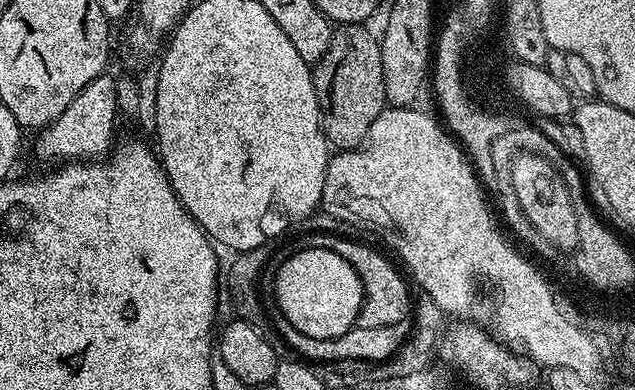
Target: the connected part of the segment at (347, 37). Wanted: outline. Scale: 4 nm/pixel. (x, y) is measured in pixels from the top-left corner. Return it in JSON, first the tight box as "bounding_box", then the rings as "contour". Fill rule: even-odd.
{"bounding_box":[312,24,387,151],"contour":[[[364,24],[334,28],[327,51],[312,66],[317,102],[321,108],[321,130],[325,132],[325,140],[337,151],[356,149],[365,140],[371,123],[375,123],[377,116],[387,107],[381,42],[376,36],[373,38],[365,28]]]}

